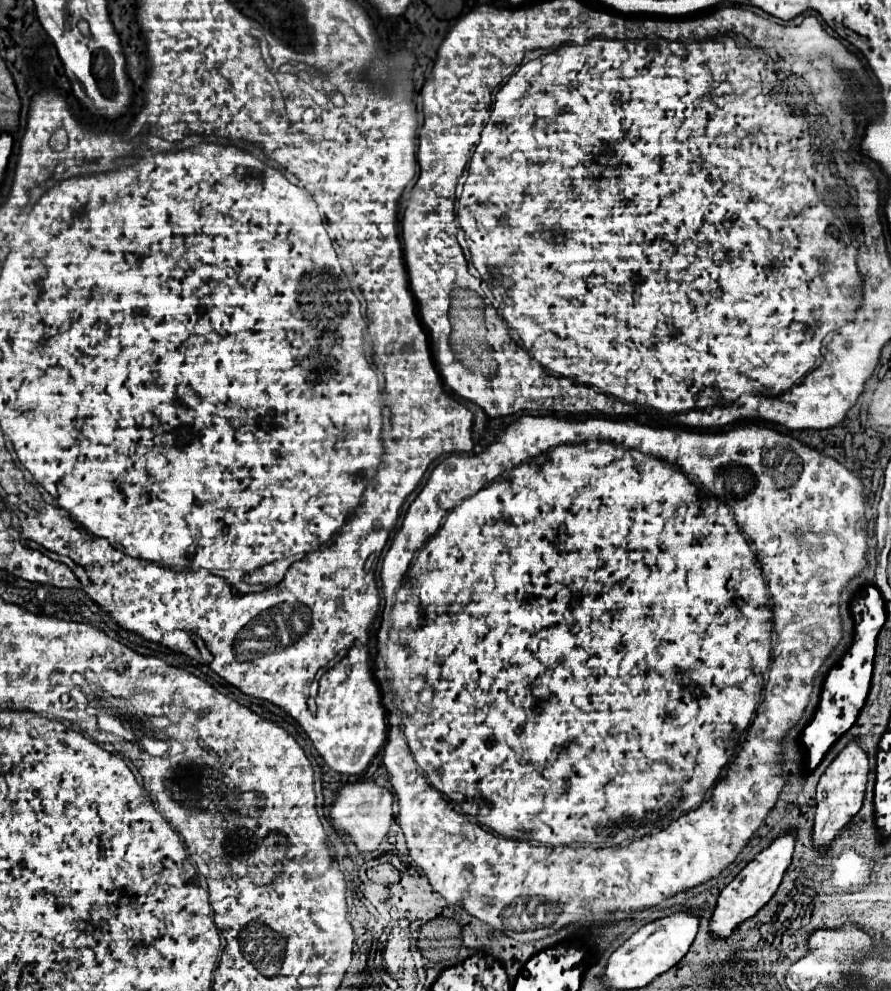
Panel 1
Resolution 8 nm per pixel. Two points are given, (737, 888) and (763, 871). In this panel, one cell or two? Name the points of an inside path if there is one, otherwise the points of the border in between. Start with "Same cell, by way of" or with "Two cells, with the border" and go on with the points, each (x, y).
Same cell, by way of (738, 889)

